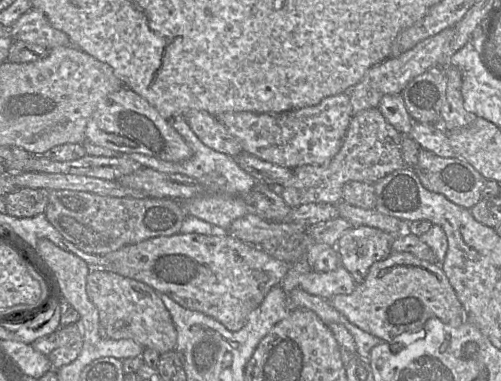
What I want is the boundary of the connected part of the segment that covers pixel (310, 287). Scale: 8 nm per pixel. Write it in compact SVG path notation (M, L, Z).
M340 264L328 272L312 270L301 276L299 288L308 294L329 300L335 295L352 293L356 284L352 275Z

